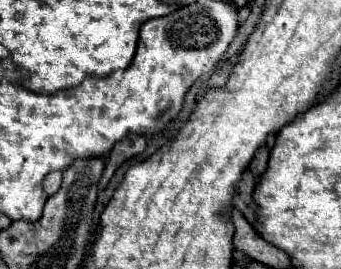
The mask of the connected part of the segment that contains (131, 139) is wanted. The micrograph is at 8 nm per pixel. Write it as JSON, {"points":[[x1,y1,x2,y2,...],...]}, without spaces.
{"points":[[127,136,125,140,117,142,117,144,113,146,111,154,109,154,107,160,105,160,105,172,103,172,101,180,99,180,99,190,103,190,103,188,109,184,111,176,115,174,115,170,117,170,125,160,129,160,131,156,135,156,135,154,139,154,139,152,143,152,143,150,145,150,145,136]]}

